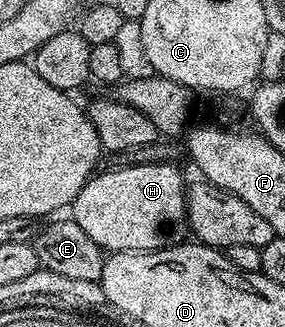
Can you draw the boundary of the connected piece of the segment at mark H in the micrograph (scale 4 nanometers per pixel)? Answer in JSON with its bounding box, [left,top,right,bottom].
[69,162,187,253]

